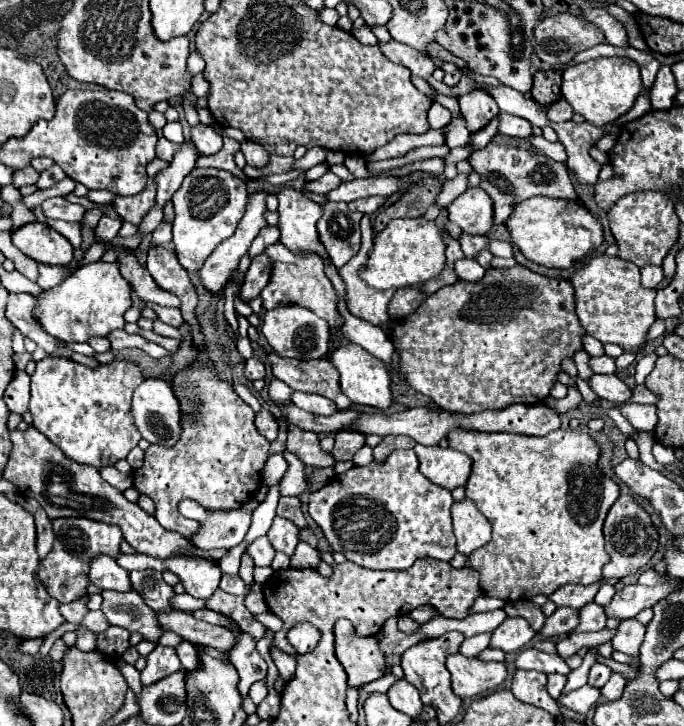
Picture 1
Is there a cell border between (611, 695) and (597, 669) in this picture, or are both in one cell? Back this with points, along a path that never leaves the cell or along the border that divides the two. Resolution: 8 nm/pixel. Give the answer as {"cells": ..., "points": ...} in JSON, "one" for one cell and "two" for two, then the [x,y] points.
{"cells":"two","points":[[601,689],[610,680],[610,677],[613,675],[613,673]]}

